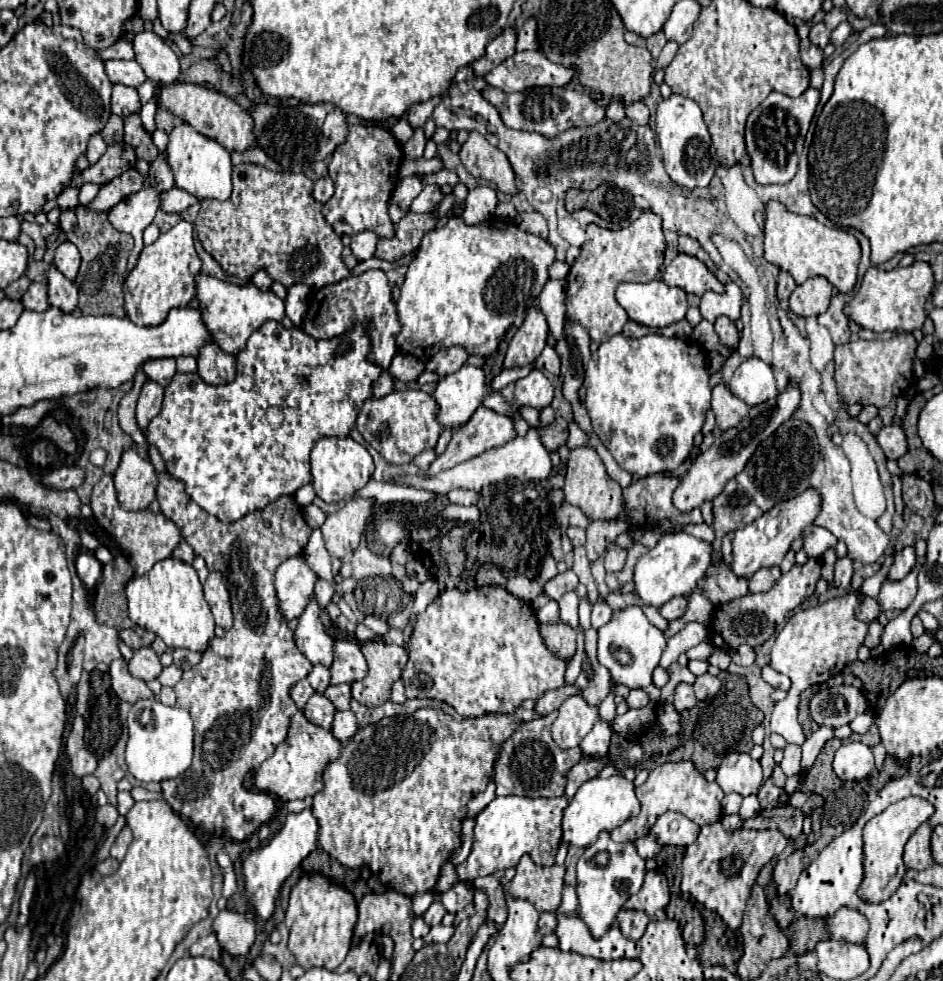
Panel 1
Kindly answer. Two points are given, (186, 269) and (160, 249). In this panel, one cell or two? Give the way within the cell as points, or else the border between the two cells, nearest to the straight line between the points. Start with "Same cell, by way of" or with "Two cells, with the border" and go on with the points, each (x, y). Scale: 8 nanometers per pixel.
Same cell, by way of (172, 261)

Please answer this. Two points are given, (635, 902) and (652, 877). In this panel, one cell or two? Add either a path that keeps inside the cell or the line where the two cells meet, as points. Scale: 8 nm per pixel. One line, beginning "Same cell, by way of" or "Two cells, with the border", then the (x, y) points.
Same cell, by way of (636, 903)

